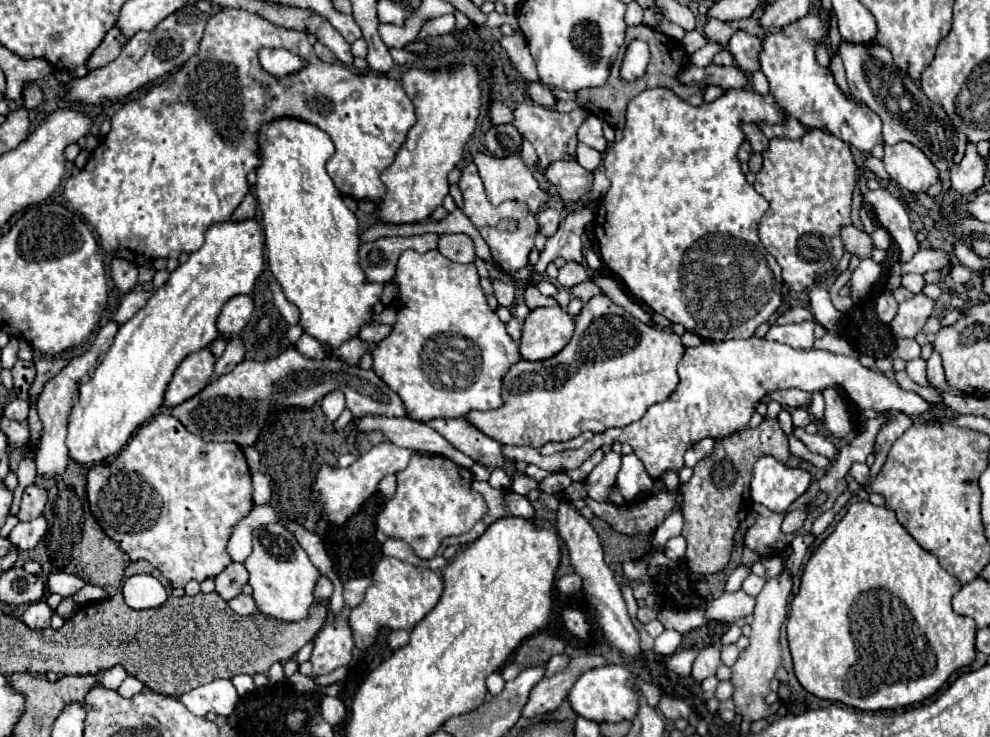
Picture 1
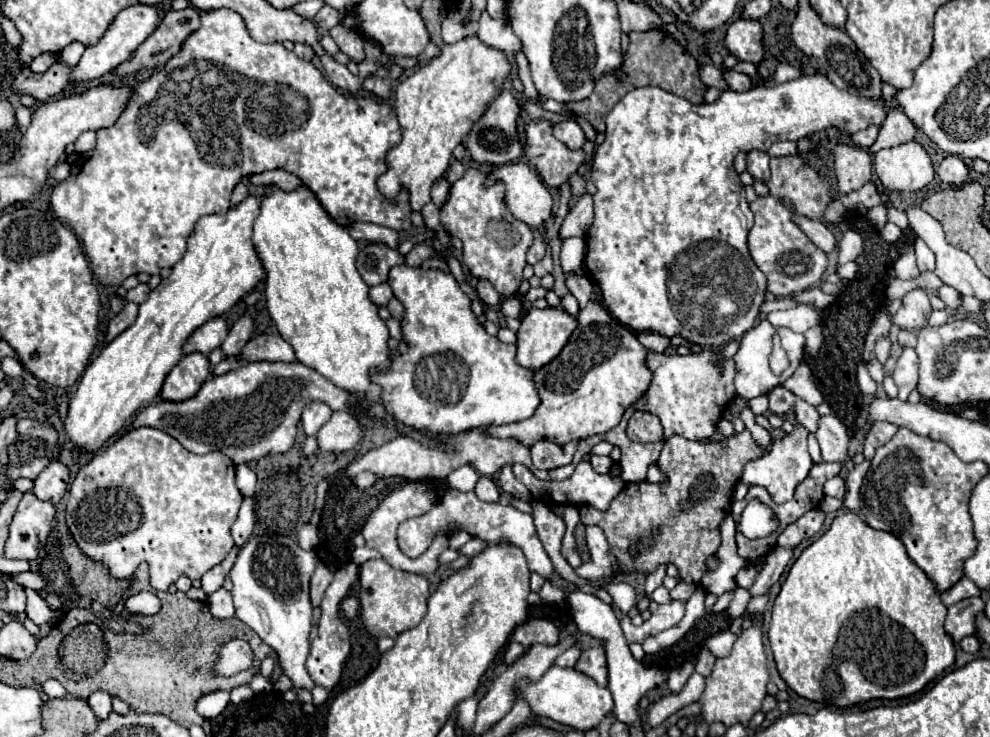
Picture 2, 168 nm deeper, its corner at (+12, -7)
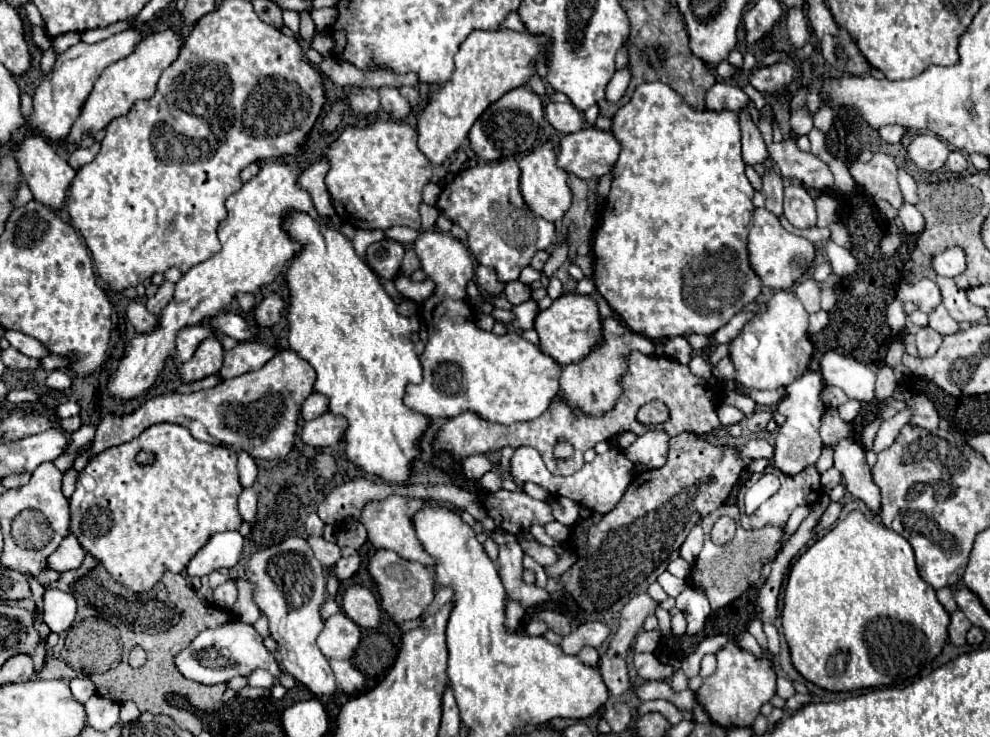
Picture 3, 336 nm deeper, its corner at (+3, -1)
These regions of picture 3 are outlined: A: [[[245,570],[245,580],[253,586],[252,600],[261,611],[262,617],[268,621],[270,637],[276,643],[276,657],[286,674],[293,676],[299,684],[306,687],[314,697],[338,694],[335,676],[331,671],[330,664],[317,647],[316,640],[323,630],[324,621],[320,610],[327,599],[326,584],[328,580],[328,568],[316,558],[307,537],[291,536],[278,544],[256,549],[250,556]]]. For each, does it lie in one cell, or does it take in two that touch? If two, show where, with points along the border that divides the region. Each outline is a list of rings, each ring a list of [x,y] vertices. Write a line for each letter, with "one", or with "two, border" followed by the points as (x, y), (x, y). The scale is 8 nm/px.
A: one

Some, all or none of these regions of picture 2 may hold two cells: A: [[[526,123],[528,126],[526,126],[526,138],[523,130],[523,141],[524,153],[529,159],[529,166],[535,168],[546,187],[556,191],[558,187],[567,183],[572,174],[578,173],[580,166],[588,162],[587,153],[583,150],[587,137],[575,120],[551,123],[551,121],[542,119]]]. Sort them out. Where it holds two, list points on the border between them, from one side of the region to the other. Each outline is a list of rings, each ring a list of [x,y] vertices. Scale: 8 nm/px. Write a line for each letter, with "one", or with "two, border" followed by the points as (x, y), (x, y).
A: two, border (551, 123), (551, 133), (555, 137), (572, 149), (582, 149)

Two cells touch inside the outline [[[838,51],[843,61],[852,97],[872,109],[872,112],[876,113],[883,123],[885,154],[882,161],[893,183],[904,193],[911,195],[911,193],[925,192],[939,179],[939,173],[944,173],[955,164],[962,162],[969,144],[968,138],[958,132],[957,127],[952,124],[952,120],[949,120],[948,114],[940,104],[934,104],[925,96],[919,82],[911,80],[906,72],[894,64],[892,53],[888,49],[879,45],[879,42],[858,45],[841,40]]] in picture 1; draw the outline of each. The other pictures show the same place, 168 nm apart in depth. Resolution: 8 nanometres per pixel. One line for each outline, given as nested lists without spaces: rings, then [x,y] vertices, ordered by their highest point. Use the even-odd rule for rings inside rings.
[[[841,40],[838,51],[852,97],[872,109],[883,123],[883,144],[891,146],[901,142],[911,143],[932,161],[939,173],[962,162],[969,144],[968,138],[958,132],[940,104],[934,104],[925,96],[919,82],[911,80],[906,72],[894,64],[888,49],[879,45],[879,42],[858,45]]]
[[[908,142],[885,145],[882,161],[893,183],[904,192],[925,192],[939,179],[932,161],[918,147]]]

